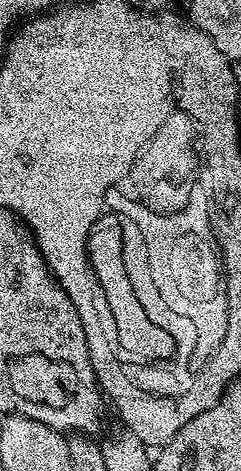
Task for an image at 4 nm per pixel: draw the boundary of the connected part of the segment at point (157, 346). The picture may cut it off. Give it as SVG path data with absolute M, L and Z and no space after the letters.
M104 221L101 225L93 227L89 241L88 266L93 267L93 275L96 275L96 282L103 283L101 291L105 287L107 297L109 297L108 311L115 325L115 337L110 341L113 351L110 358L116 366L127 367L127 365L155 365L157 361L170 360L175 354L175 342L165 329L161 329L156 322L147 317L147 309L139 299L139 293L135 291L133 283L129 283L124 272L111 271L115 267L115 259L123 259L125 252L121 249L121 237L119 237L119 225L111 221Z

